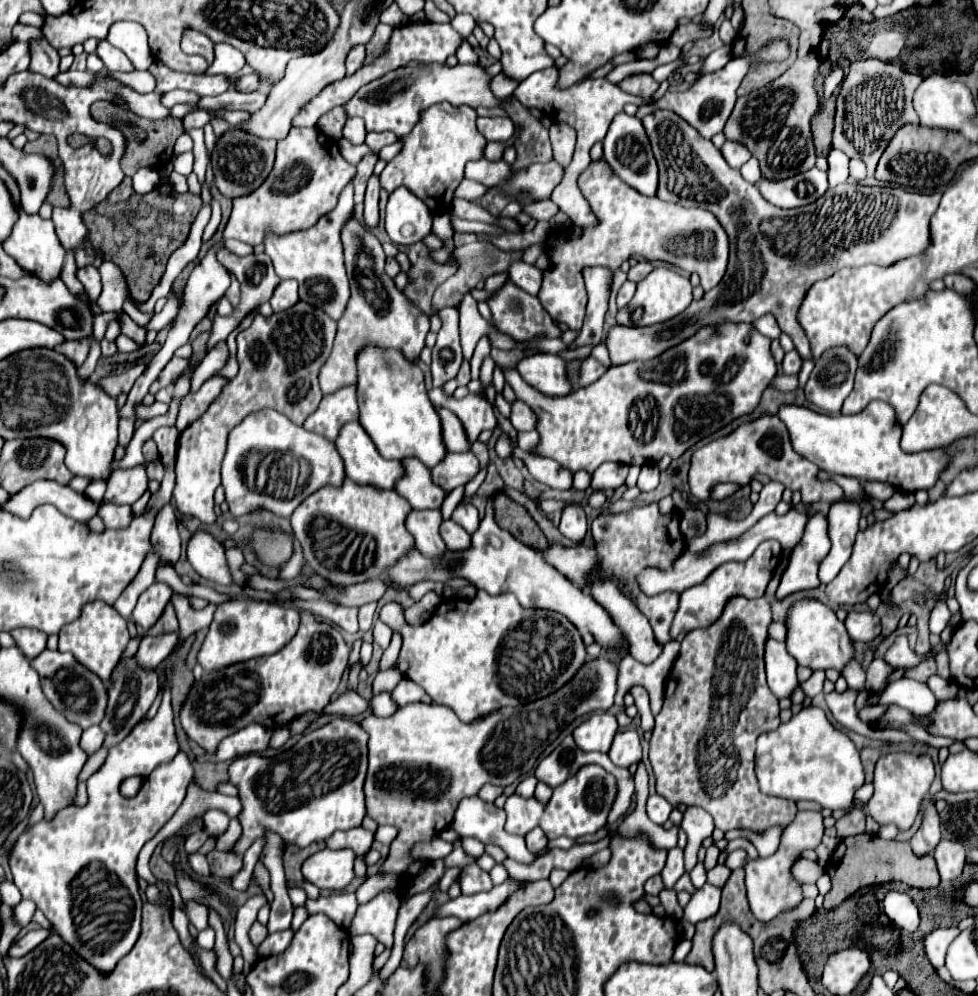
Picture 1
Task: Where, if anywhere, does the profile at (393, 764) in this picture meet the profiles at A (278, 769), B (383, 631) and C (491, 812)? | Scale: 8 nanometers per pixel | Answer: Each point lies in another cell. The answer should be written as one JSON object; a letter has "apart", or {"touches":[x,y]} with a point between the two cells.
{"A":{"touches":[364,794]},"B":"apart","C":{"touches":[458,805]}}

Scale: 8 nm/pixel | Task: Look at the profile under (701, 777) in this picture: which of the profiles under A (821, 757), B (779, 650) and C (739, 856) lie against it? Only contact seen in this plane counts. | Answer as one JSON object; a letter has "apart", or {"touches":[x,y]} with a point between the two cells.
{"A":{"touches":[754,768]},"B":{"touches":[763,661]},"C":"apart"}

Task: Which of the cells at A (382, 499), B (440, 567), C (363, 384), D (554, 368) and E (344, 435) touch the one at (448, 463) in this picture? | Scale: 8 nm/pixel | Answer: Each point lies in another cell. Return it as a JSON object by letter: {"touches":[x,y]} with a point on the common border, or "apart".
{"A":"apart","B":"apart","C":{"touches":[440,461]},"D":"apart","E":"apart"}

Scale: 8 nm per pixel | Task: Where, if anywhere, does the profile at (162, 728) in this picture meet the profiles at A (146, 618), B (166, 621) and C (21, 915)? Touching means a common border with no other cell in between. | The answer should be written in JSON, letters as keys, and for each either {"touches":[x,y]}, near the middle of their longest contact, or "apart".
{"A":"apart","B":"apart","C":{"touches":[31,901]}}

